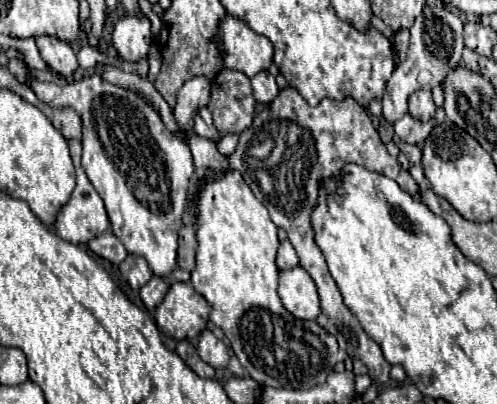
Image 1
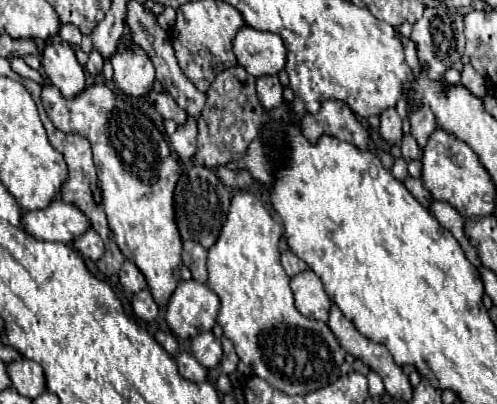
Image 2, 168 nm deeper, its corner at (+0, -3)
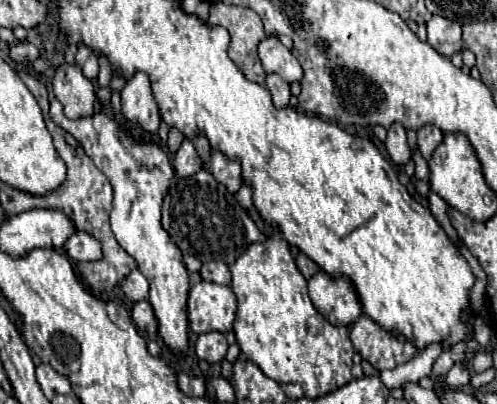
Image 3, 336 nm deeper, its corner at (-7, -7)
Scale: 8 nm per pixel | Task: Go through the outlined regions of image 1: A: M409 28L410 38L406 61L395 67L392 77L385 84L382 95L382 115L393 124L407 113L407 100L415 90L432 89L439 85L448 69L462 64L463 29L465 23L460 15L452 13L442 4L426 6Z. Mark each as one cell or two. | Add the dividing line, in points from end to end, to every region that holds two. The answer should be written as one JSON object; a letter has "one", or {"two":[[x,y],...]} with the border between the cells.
{"A":"one"}

